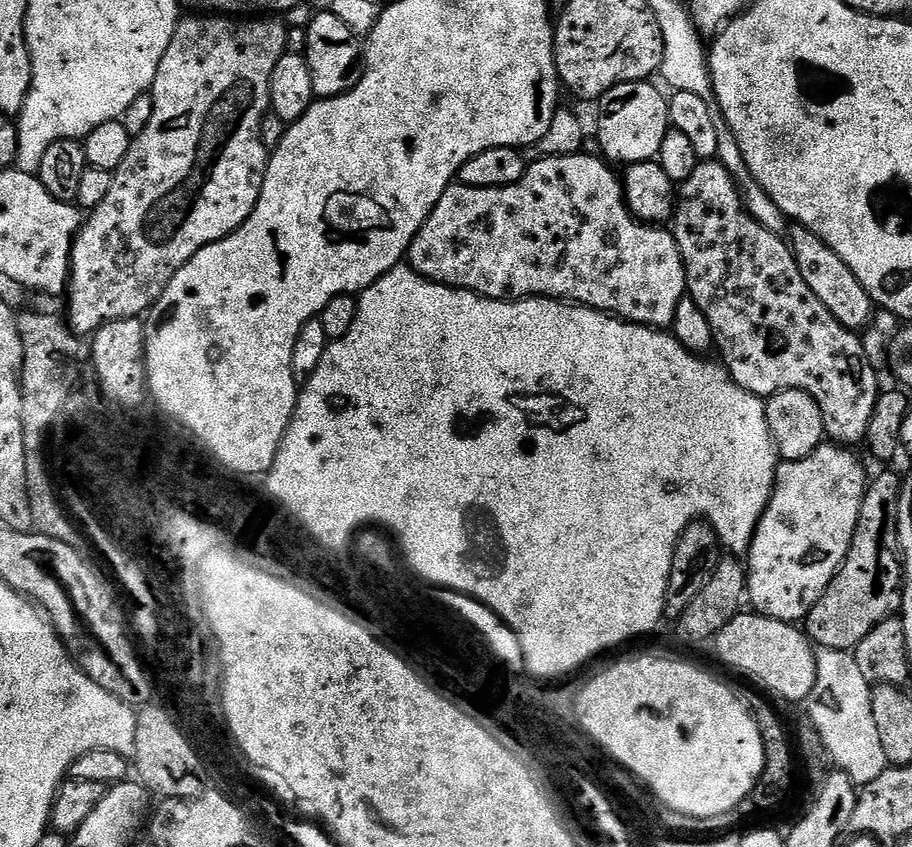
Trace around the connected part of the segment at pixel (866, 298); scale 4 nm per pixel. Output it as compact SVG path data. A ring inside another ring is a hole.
M793 223L787 229L786 243L792 249L794 262L798 262L798 270L806 286L814 290L822 306L826 306L826 310L830 310L830 314L834 314L834 318L838 318L838 322L851 332L859 333L867 328L874 315L872 295L864 289L862 282L858 282L858 278L854 278L854 270L850 270L850 266L846 266L846 262L842 262L842 258L838 258L838 254L818 238L818 234L806 230L801 224Z

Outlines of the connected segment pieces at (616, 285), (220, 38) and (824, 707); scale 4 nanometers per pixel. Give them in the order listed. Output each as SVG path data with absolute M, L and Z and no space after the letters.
M599 155L584 156L545 156L536 158L525 167L524 176L505 188L475 188L459 182L453 182L438 198L438 206L426 218L422 230L414 238L408 249L407 259L410 267L418 275L432 280L436 284L445 284L451 288L464 288L467 292L477 292L488 300L527 300L529 298L551 298L561 302L571 302L586 308L593 308L599 312L609 313L629 324L644 324L648 328L657 330L671 329L674 322L674 310L678 310L678 302L686 299L688 279L684 269L684 259L678 250L678 242L671 231L664 226L653 226L644 223L632 215L632 211L625 199L625 187L621 177L611 172L613 169Z
M188 14L181 19L180 23L176 25L174 30L174 38L170 38L170 46L166 46L166 54L162 54L162 62L158 66L158 74L154 78L150 89L150 95L154 102L154 114L150 118L150 123L146 126L146 130L142 130L142 134L138 134L133 139L130 150L126 154L126 158L122 158L122 166L118 166L115 172L112 173L112 181L110 182L110 191L106 194L103 202L98 202L98 206L91 209L87 213L86 219L83 221L80 233L76 236L76 243L74 245L74 255L72 258L72 275L68 281L66 289L66 301L68 300L68 316L66 315L66 323L77 336L81 338L91 337L104 324L109 324L112 320L121 320L122 318L130 318L131 316L143 317L144 311L147 310L151 304L155 305L159 301L160 296L166 290L168 283L174 278L174 274L178 274L178 270L186 262L190 262L194 258L194 254L198 254L198 250L202 250L207 244L213 244L219 240L224 240L231 232L236 232L246 222L246 218L250 218L250 214L254 210L254 206L260 201L262 194L262 182L266 178L266 170L268 169L268 157L270 150L262 142L260 131L262 130L262 122L265 116L270 111L270 78L274 74L274 66L278 66L278 62L288 52L288 30L289 25L283 24L283 19L277 18L275 15L268 14L263 18L256 18L260 20L240 20L244 18L233 18L228 14Z
M817 647L815 653L816 681L812 695L806 701L806 714L814 722L818 734L822 734L822 742L832 755L833 765L857 786L874 782L889 763L886 750L882 750L882 738L878 738L878 726L874 723L873 685L869 684L866 674L862 674L851 651Z

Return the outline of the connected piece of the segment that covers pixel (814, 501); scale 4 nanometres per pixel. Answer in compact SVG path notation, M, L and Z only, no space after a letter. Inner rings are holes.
M825 442L806 458L777 463L772 497L758 522L752 547L746 553L747 599L759 615L769 616L771 620L803 621L814 602L822 598L826 586L830 586L836 577L836 571L844 565L866 491L864 464L852 452L855 451Z

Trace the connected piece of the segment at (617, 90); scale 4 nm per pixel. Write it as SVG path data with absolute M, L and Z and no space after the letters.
M642 80L619 84L601 96L598 101L600 117L596 120L596 140L600 143L599 151L603 159L621 166L655 161L670 127L668 101L669 97L663 96L652 82Z

